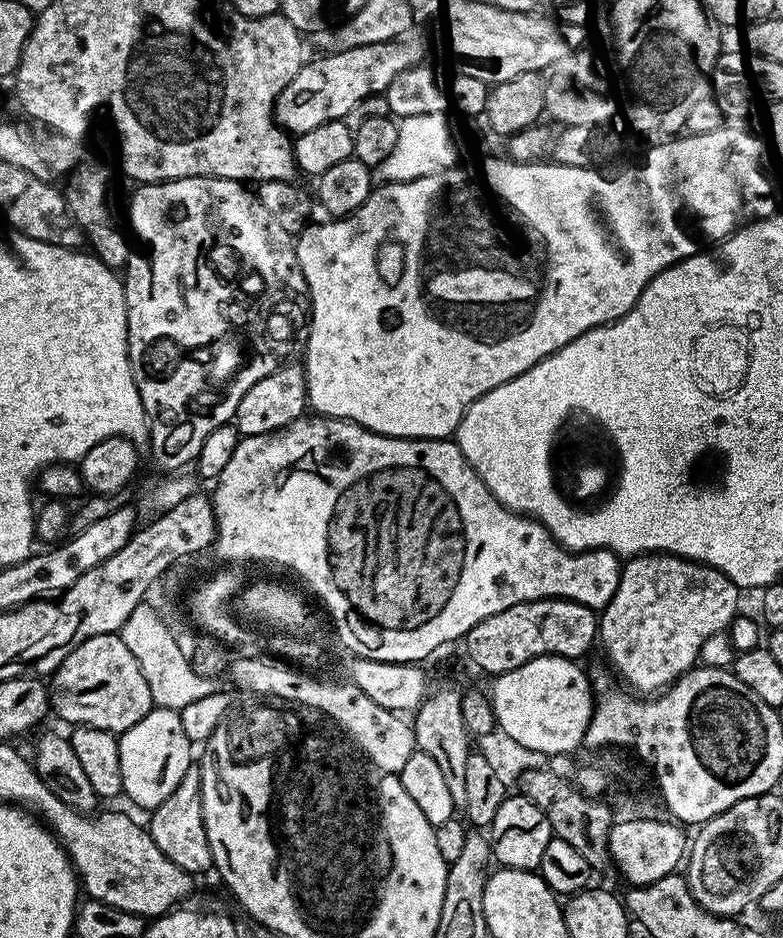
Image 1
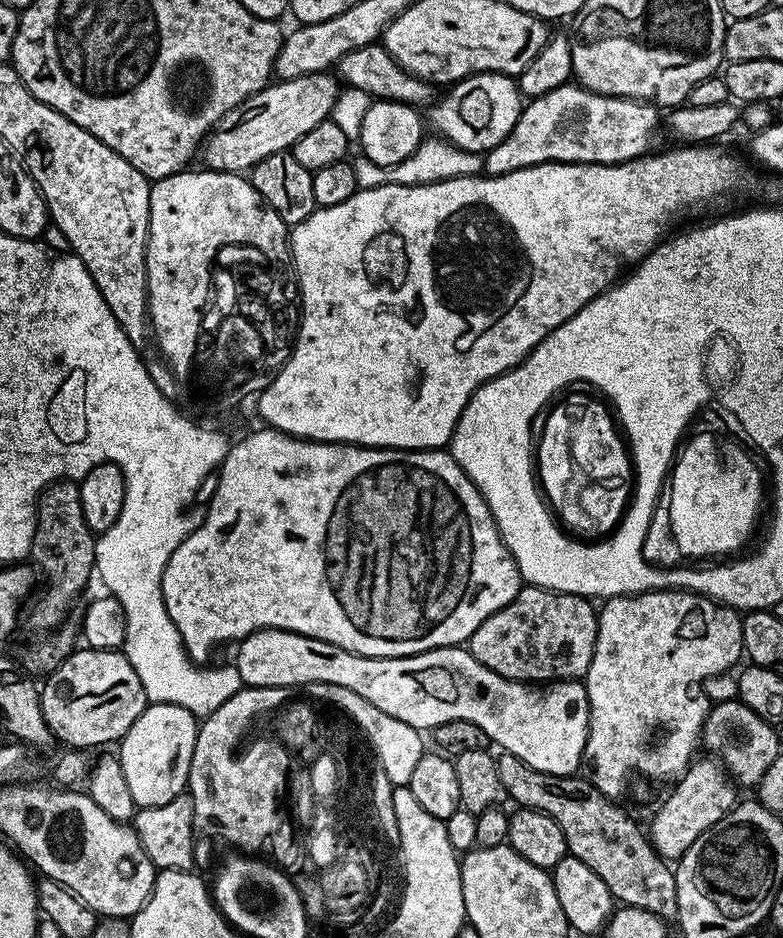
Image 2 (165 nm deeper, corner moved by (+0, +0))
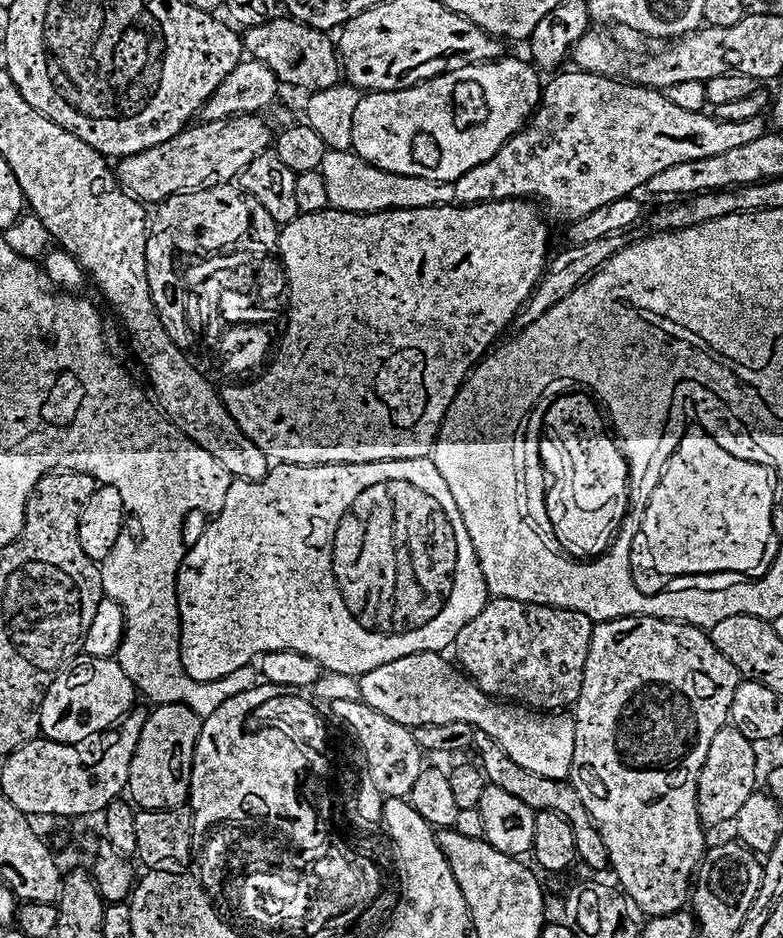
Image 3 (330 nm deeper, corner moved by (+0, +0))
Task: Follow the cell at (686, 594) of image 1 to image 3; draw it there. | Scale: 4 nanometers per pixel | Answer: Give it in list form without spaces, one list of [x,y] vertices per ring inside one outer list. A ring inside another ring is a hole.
[[[619,616],[613,620],[597,623],[593,627],[582,690],[574,705],[576,745],[574,746],[570,783],[579,792],[588,815],[592,817],[596,829],[602,834],[608,851],[608,864],[616,871],[616,876],[620,879],[619,887],[623,889],[633,905],[639,908],[640,904],[639,911],[641,913],[644,911],[645,917],[665,916],[671,912],[678,912],[689,903],[694,873],[706,851],[706,843],[704,844],[706,828],[700,819],[700,811],[696,805],[696,789],[700,787],[700,771],[708,757],[710,742],[714,742],[714,734],[718,734],[729,719],[734,694],[741,679],[742,672],[738,665],[726,654],[720,652],[720,648],[712,641],[711,635],[705,629],[694,624],[686,624],[682,620],[663,620],[657,616]]]

